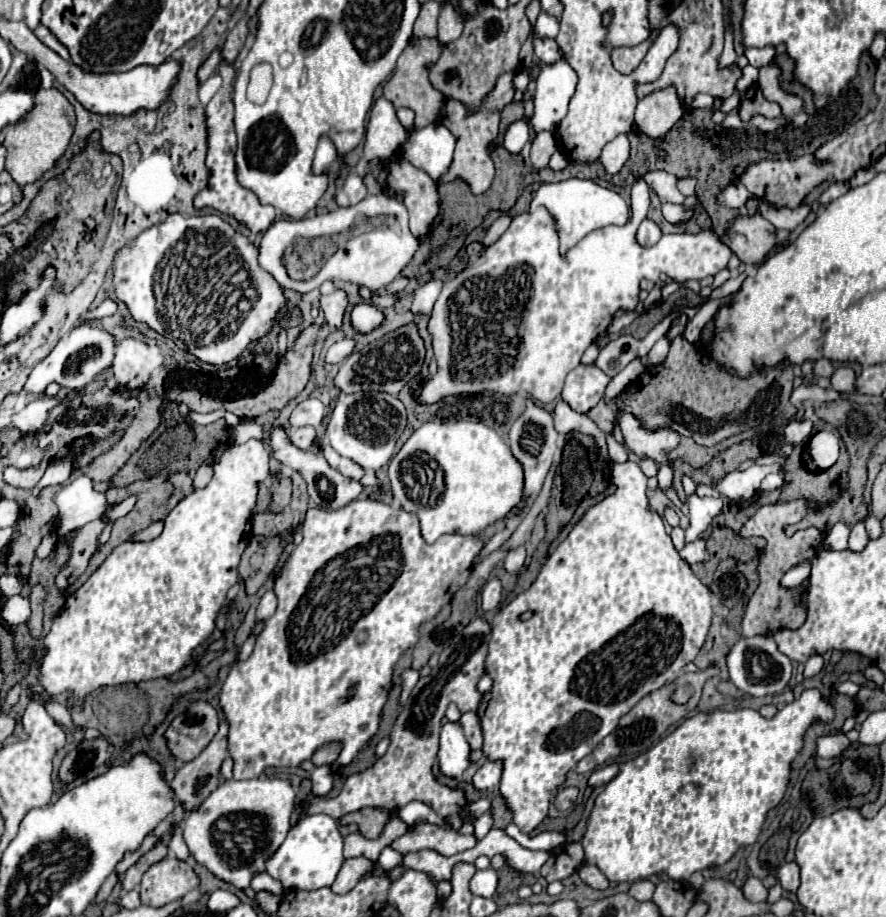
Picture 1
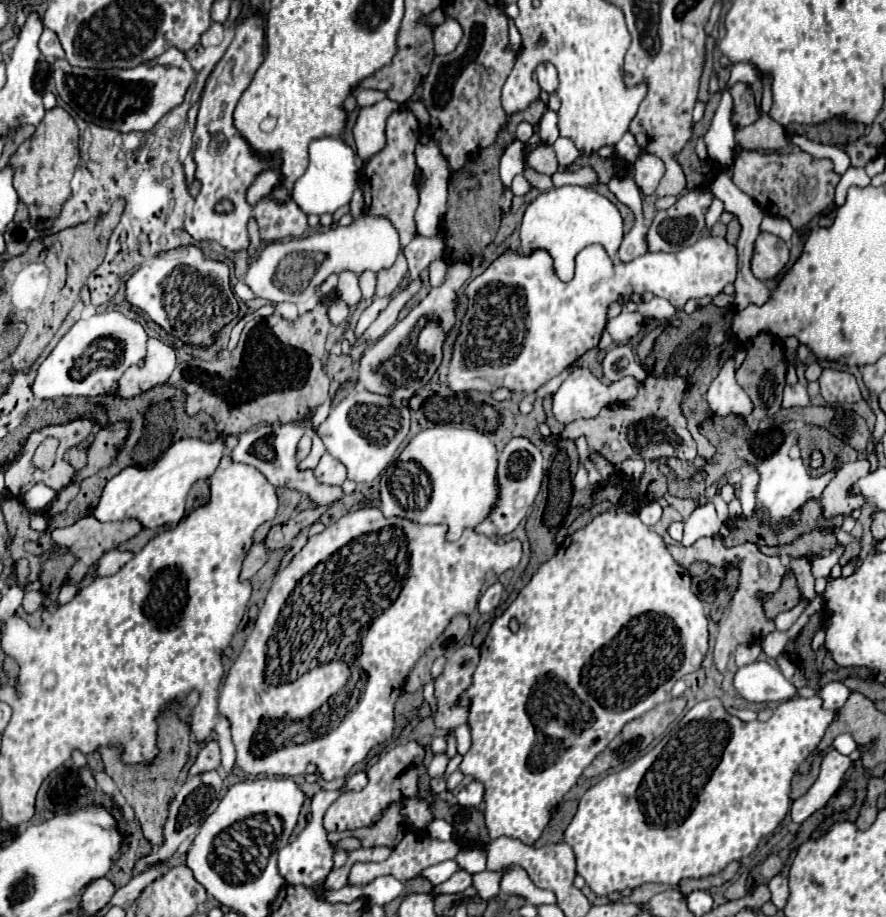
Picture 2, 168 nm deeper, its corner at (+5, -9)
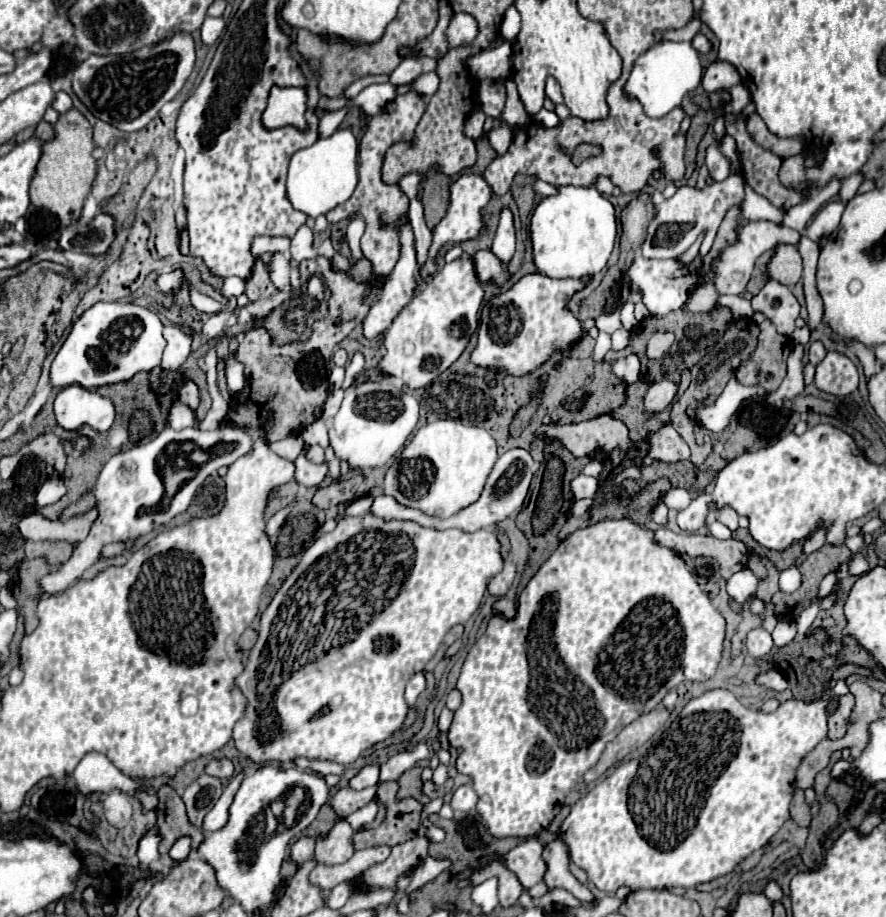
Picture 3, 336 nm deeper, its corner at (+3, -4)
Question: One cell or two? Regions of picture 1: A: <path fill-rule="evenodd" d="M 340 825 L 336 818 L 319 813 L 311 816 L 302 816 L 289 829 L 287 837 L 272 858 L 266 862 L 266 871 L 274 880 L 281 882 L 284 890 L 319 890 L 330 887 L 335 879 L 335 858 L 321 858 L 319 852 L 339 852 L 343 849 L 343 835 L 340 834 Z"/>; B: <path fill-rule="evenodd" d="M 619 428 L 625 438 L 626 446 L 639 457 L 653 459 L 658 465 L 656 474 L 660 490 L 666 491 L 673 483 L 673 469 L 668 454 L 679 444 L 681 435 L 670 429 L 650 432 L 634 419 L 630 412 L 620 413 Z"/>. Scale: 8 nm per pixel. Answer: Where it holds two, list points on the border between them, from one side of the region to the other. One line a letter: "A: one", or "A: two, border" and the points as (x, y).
A: one
B: one

